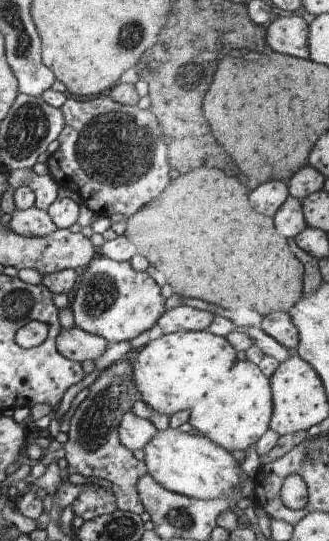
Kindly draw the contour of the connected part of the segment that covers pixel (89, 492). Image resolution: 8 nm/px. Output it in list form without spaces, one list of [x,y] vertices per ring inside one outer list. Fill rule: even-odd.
[[[84,486],[83,491],[70,505],[75,515],[82,517],[84,521],[95,516],[110,514],[116,507],[116,497],[112,490],[102,486]]]

